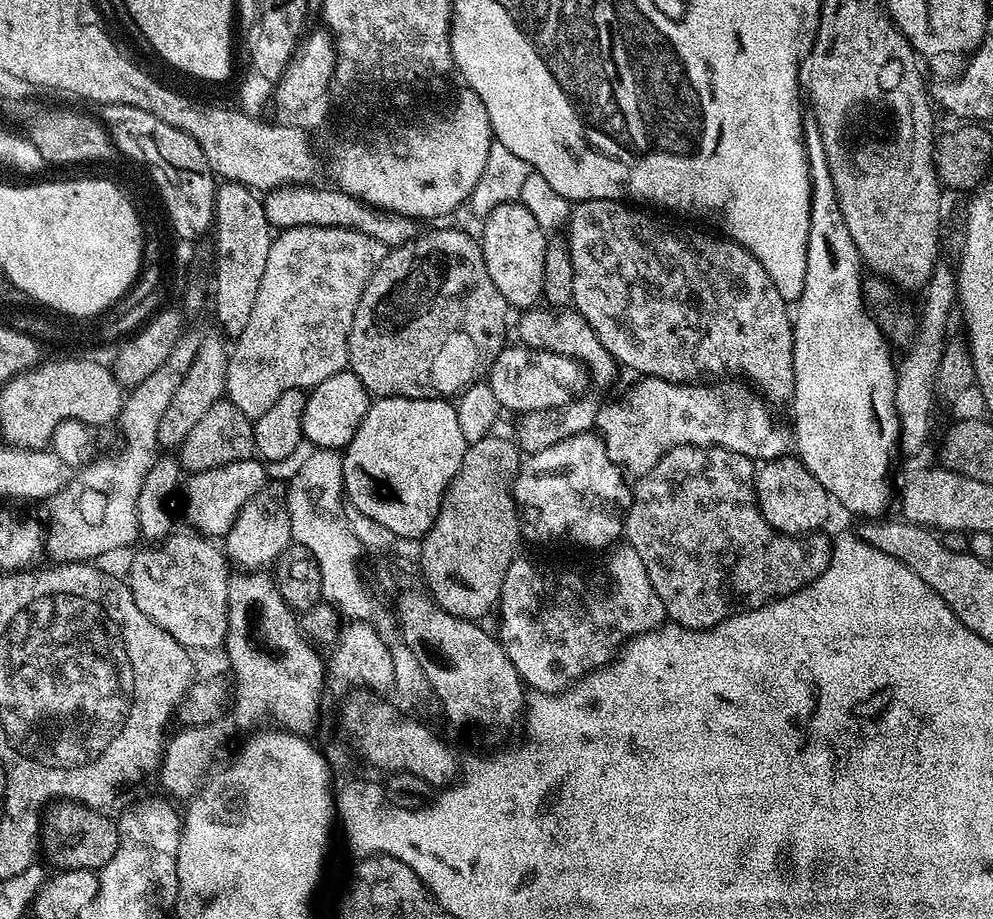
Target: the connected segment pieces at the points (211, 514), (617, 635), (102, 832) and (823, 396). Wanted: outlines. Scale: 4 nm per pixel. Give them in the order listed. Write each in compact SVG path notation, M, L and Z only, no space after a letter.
M251 458L230 462L220 468L191 473L182 484L184 490L184 516L193 524L195 531L205 538L227 537L234 526L236 515L252 496L259 496L265 491L264 479L268 472L259 459Z
M624 542L601 556L604 557L593 568L547 568L544 564L517 558L510 570L506 570L498 605L498 639L529 689L549 694L564 692L577 680L608 667L635 636L655 632L665 623L662 598L654 594L650 574L646 574L646 566L642 566L642 558L638 558L635 550Z
M59 799L42 816L42 852L48 855L49 865L57 864L57 869L78 870L91 868L99 870L118 854L120 826L103 811L75 804L73 800Z
M811 118L805 119L803 121L802 127L804 130L804 153L808 156L808 178L810 180L810 186L812 187L812 201L810 202L810 230L808 231L808 245L806 246L806 270L804 271L804 285L798 290L798 303L795 305L795 307L797 306L797 308L794 308L794 319L792 321L792 333L794 334L794 394L792 395L790 401L790 409L792 408L792 424L790 423L790 432L794 437L795 455L799 460L801 460L801 462L803 462L804 469L806 469L810 474L814 474L814 478L818 478L818 482L822 482L822 486L826 491L828 491L828 495L832 497L833 501L835 501L835 503L839 505L839 507L841 504L841 506L844 507L846 511L857 512L857 517L860 518L880 518L883 517L885 513L887 513L884 511L886 511L888 508L888 499L891 498L892 500L894 496L893 485L891 483L890 485L888 485L888 467L890 467L892 464L892 451L894 453L897 451L898 441L900 439L900 423L898 422L898 414L896 413L895 402L897 365L894 363L894 360L892 364L892 356L890 353L888 353L888 351L890 351L890 348L885 341L883 332L881 332L880 327L876 325L875 320L873 320L871 315L869 315L869 313L866 311L866 305L864 302L864 290L862 287L862 275L860 276L862 261L860 255L858 254L858 250L854 246L854 238L850 238L850 230L846 230L846 222L842 218L842 210L838 206L838 194L834 190L834 178L830 178L830 162L826 162L826 146L822 146L822 134L818 130L816 121Z

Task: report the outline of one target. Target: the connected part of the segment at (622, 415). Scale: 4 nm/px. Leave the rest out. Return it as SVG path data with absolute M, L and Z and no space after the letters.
M646 376L637 379L637 384L633 386L632 393L629 394L628 400L624 400L621 404L608 404L599 409L596 413L596 428L602 433L604 444L608 448L608 456L621 470L626 470L627 475L632 478L645 476L660 459L664 457L670 450L674 450L678 446L686 446L693 444L694 446L702 446L703 448L725 448L726 450L734 450L738 454L750 457L753 462L763 462L765 460L776 460L785 455L790 448L790 432L787 427L784 428L780 424L776 424L776 420L772 417L773 409L767 403L760 402L757 408L752 408L752 400L744 392L739 392L736 388L711 388L708 382L689 382L686 384L672 384L669 380L663 380L657 376Z

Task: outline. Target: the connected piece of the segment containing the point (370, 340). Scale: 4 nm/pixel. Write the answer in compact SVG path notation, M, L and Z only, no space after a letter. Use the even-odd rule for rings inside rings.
M436 228L429 236L421 235L419 238L410 241L408 244L399 244L396 248L385 251L378 270L366 282L366 290L362 290L362 298L358 302L358 310L354 310L354 322L350 326L348 335L348 368L366 386L366 390L373 397L383 398L385 396L410 396L413 398L423 397L425 394L435 394L440 398L451 397L459 394L473 381L480 382L487 377L492 363L498 358L498 354L506 346L504 340L510 336L510 324L508 328L508 315L510 309L506 298L498 294L498 286L494 286L490 278L490 270L486 270L486 262L482 258L480 241L475 235L468 232L459 232L456 228Z

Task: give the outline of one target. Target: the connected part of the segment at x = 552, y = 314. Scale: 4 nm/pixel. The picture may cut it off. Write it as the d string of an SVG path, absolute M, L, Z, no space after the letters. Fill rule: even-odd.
M537 306L519 313L520 325L515 325L514 332L520 335L519 340L523 345L530 348L539 348L546 352L557 352L563 356L570 356L573 360L579 360L586 369L587 375L596 384L608 384L616 376L618 365L616 359L602 346L598 334L575 310L553 311L548 306Z

